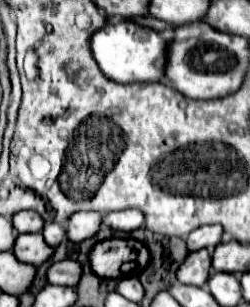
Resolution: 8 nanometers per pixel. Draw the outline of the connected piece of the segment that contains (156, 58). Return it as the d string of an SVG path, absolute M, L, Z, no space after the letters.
M135 21L107 23L93 35L93 55L101 71L117 83L155 83L165 75L167 65L167 41L153 29L141 27Z

